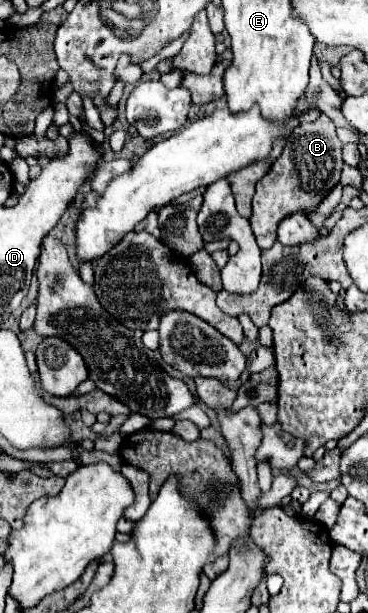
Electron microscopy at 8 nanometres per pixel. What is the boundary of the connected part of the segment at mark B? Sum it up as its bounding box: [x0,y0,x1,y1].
[249,115,343,249]

